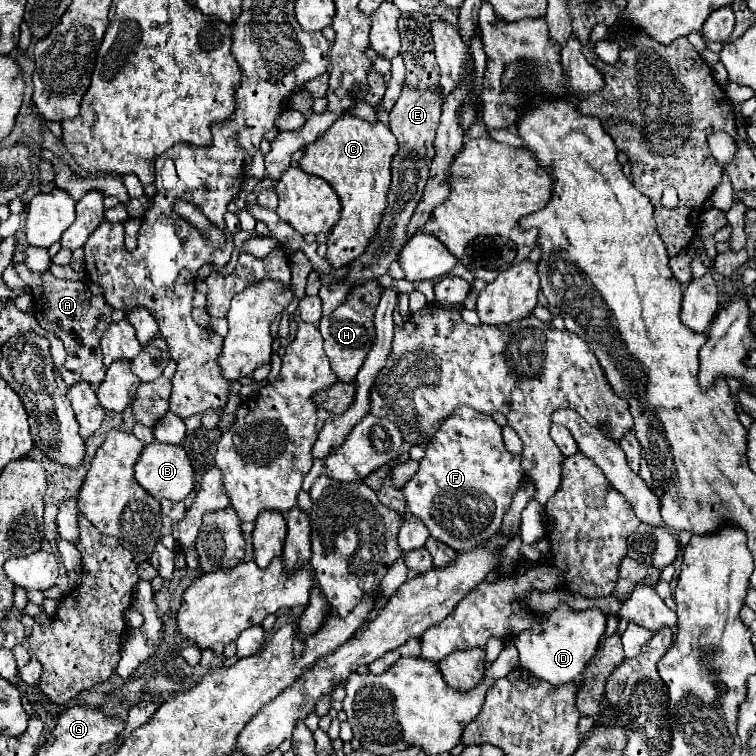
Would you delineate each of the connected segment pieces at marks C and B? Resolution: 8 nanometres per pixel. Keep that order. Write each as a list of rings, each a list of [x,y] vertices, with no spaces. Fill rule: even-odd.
[[[340,115],[332,127],[316,141],[304,145],[304,155],[300,159],[300,169],[326,179],[340,197],[342,217],[328,231],[328,253],[326,259],[332,267],[344,267],[348,261],[370,241],[376,225],[380,223],[382,211],[386,209],[386,195],[390,187],[390,165],[398,151],[398,141],[382,121],[364,121],[356,115]]]
[[[152,441],[146,445],[134,465],[134,477],[136,481],[158,501],[160,499],[172,499],[172,501],[182,501],[186,495],[194,489],[194,471],[190,465],[190,459],[186,457],[186,451],[180,445],[168,445],[168,443],[158,443]]]

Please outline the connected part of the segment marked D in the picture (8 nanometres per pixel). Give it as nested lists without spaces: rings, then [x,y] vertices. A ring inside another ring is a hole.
[[[560,605],[558,609],[548,613],[548,621],[544,621],[544,625],[536,625],[532,633],[520,633],[520,637],[516,637],[514,643],[520,651],[520,665],[526,671],[550,683],[552,687],[560,687],[566,683],[574,683],[582,677],[586,663],[598,651],[598,643],[604,631],[606,617],[600,609],[572,611],[568,605]]]

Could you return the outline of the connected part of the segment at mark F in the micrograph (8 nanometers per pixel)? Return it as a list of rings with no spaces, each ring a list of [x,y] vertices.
[[[456,409],[456,413],[452,413],[444,425],[440,425],[436,435],[426,445],[418,473],[402,487],[402,493],[406,497],[408,509],[428,527],[432,537],[456,551],[470,551],[500,531],[502,517],[510,509],[512,497],[518,491],[522,479],[524,471],[520,467],[520,455],[506,451],[500,425],[476,409]]]

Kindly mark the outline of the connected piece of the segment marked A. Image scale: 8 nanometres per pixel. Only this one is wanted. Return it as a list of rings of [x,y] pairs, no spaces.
[[[22,263],[14,265],[18,277],[32,287],[34,297],[34,317],[50,333],[58,335],[66,347],[66,361],[60,367],[60,375],[68,387],[78,381],[88,381],[92,387],[98,387],[106,377],[106,365],[102,363],[100,339],[108,325],[112,323],[112,307],[102,295],[94,295],[82,281],[56,279],[50,271],[32,273]]]

